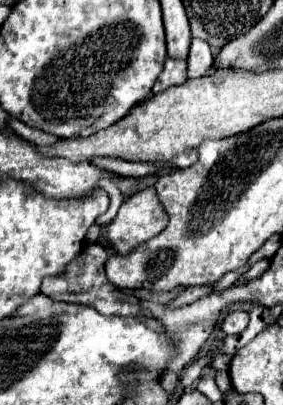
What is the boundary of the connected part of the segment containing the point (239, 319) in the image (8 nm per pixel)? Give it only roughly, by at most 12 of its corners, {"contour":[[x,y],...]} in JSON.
{"contour":[[228,312],[222,330],[240,334],[248,326],[246,312]]}

